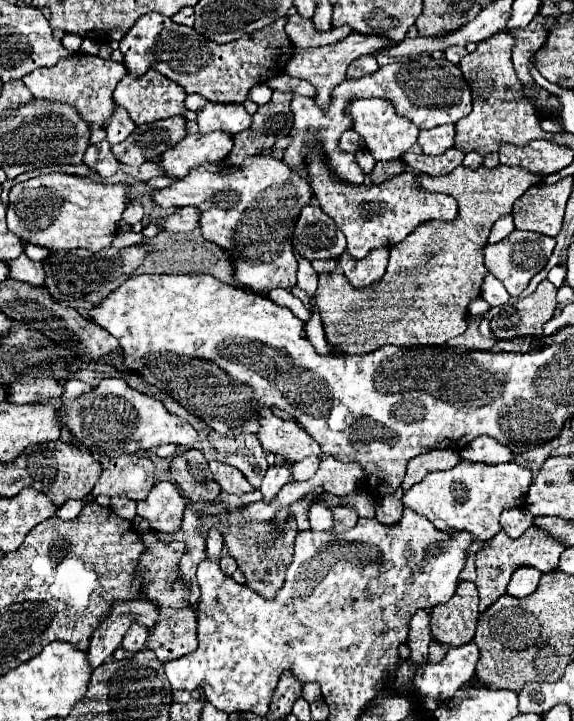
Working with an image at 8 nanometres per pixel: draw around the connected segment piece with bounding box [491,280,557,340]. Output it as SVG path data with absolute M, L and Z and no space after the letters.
M543 280L533 294L507 304L491 318L491 330L501 340L511 340L517 336L541 336L543 324L551 320L555 312L557 288Z

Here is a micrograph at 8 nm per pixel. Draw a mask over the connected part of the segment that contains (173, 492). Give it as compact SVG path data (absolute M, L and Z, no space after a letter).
M157 482L149 496L137 502L137 514L157 532L174 534L180 530L185 498L173 482Z

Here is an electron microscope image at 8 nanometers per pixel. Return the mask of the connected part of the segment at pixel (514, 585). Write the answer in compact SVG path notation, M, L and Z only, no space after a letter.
M519 566L511 576L511 582L507 586L507 594L515 596L515 598L529 596L531 592L535 592L535 588L539 584L539 578L541 578L541 572L537 568Z

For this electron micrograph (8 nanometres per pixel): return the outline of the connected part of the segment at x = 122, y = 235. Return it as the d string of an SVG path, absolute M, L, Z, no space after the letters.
M119 232L119 234L115 236L115 240L113 240L111 246L121 249L141 244L141 240L143 240L143 234L135 234L135 232Z

